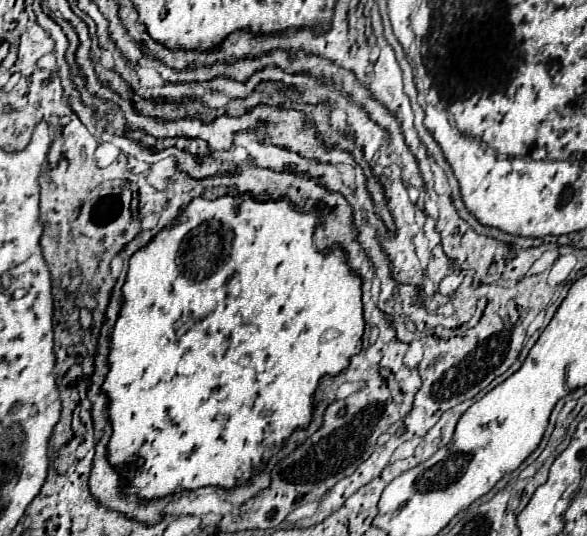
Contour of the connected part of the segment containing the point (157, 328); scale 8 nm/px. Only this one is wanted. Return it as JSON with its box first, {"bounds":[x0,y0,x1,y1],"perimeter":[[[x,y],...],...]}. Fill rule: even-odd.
{"bounds":[103,197,365,501],"perimeter":[[[197,197],[193,199],[185,209],[183,213],[177,217],[175,225],[169,227],[169,229],[163,229],[147,247],[143,247],[141,251],[137,251],[131,261],[129,261],[129,273],[127,273],[127,283],[123,287],[123,295],[125,295],[125,305],[121,309],[121,315],[117,319],[117,325],[113,329],[113,337],[111,337],[111,353],[109,353],[109,373],[107,373],[107,379],[103,383],[103,391],[109,395],[111,403],[109,403],[109,419],[111,419],[111,425],[113,425],[113,435],[111,435],[111,441],[109,441],[109,463],[117,469],[121,469],[123,465],[123,475],[127,477],[129,481],[129,495],[137,495],[145,501],[149,499],[155,499],[155,497],[165,497],[165,495],[171,495],[177,491],[177,487],[181,489],[197,489],[197,487],[205,487],[205,485],[217,485],[217,487],[225,487],[225,489],[233,489],[237,485],[237,471],[243,471],[243,477],[249,479],[255,471],[255,467],[261,467],[263,463],[263,451],[265,451],[265,445],[283,445],[285,439],[295,431],[295,427],[307,427],[309,421],[311,421],[311,401],[313,401],[313,393],[317,389],[317,383],[319,379],[329,373],[329,375],[337,375],[341,373],[347,365],[349,365],[349,359],[351,355],[359,353],[359,343],[361,343],[361,335],[363,335],[363,327],[365,327],[365,321],[363,321],[363,303],[361,303],[361,291],[359,291],[359,277],[357,275],[351,275],[351,271],[347,271],[347,261],[343,259],[343,249],[335,249],[331,253],[319,253],[315,249],[315,245],[311,243],[311,237],[313,237],[313,231],[315,231],[315,225],[319,225],[319,219],[321,219],[321,211],[309,211],[309,213],[299,213],[295,211],[295,207],[289,203],[289,201],[277,201],[277,203],[269,203],[269,201],[257,201],[253,197],[243,197],[239,207],[237,207],[237,199],[235,197],[219,197],[215,201],[207,201],[203,197]],[[133,459],[145,459],[143,467],[131,467],[131,465],[125,465],[125,463],[131,463]]]}

